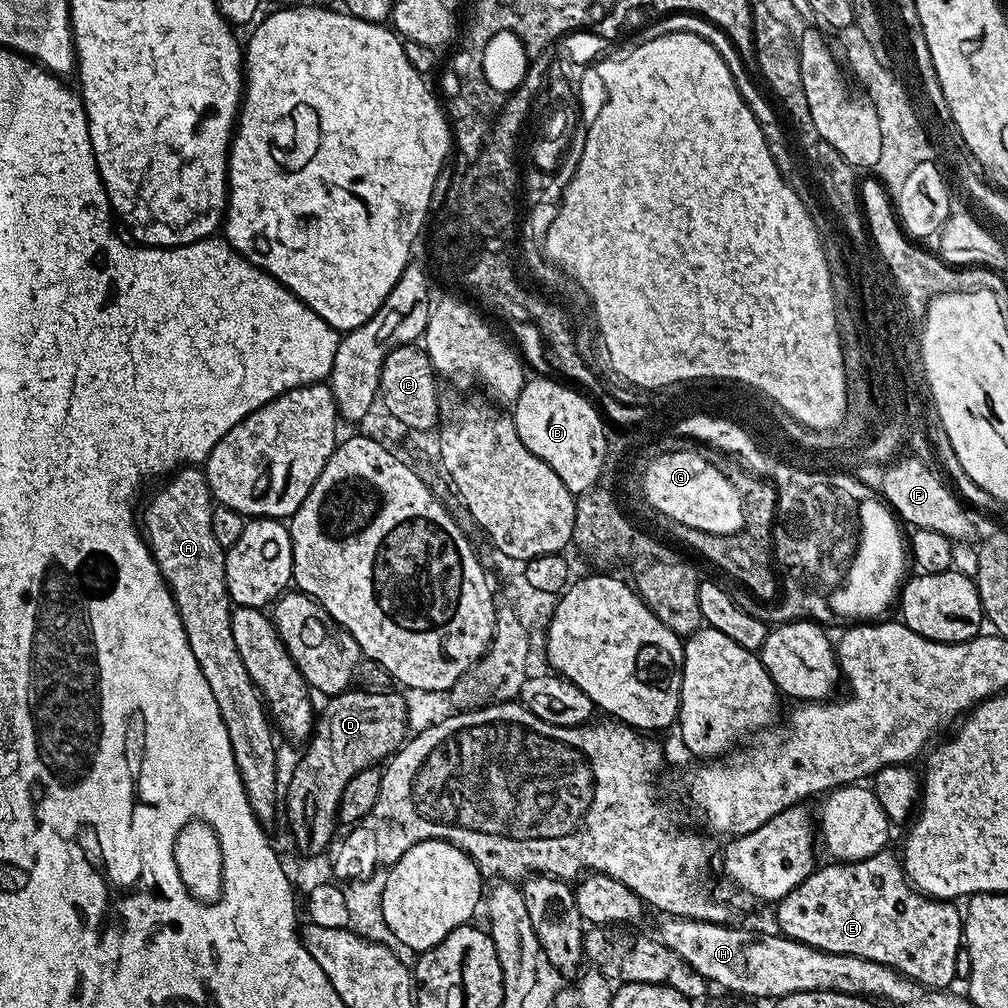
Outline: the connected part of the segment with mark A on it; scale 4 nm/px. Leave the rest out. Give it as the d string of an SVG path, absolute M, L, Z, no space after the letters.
M184 466L179 469L152 497L142 512L142 535L148 542L148 549L156 560L162 578L172 591L174 602L178 606L178 618L182 618L182 630L186 630L186 642L190 642L190 650L198 662L198 670L202 670L202 678L210 685L210 694L214 694L214 702L218 702L218 714L222 714L222 722L226 722L226 734L230 734L230 750L234 750L234 762L238 766L238 774L242 778L242 786L246 790L246 798L250 802L250 810L254 810L257 820L264 826L270 825L278 816L278 788L276 792L276 740L272 737L274 724L270 713L260 695L256 684L246 670L246 662L242 662L242 654L238 654L238 646L234 643L232 629L232 599L228 597L226 586L226 549L218 546L214 538L214 530L210 530L210 518L214 501L208 482L199 467Z

